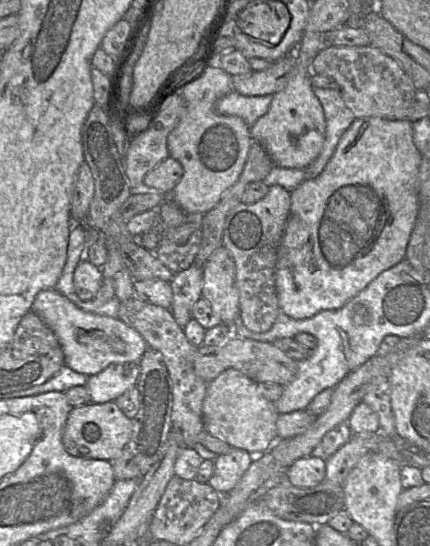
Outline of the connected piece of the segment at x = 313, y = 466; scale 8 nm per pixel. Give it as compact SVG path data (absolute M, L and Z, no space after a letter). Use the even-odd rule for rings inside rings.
M313 454L296 460L287 471L286 481L300 488L315 487L326 477L326 458Z

